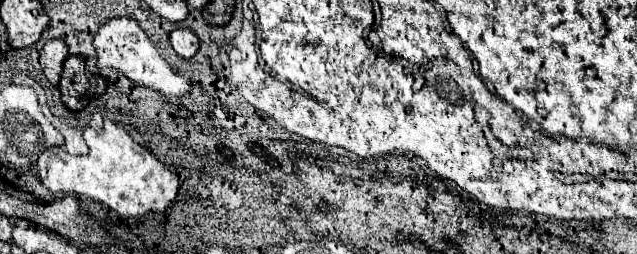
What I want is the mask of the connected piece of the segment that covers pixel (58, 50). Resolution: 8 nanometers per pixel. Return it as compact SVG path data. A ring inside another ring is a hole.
M50 40L40 52L40 66L46 78L56 86L62 74L64 60L68 56L68 44L64 40Z

